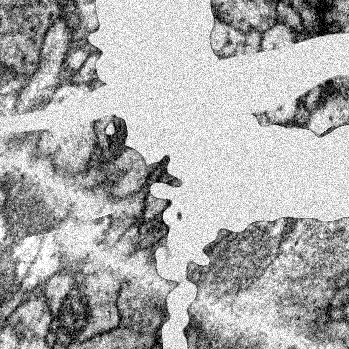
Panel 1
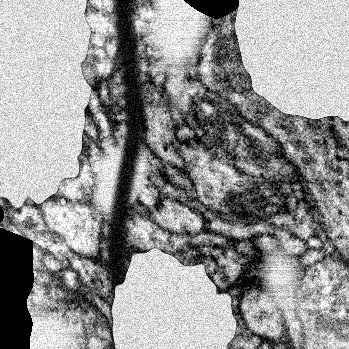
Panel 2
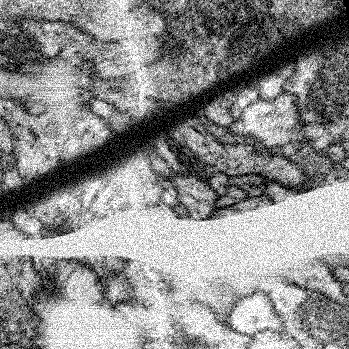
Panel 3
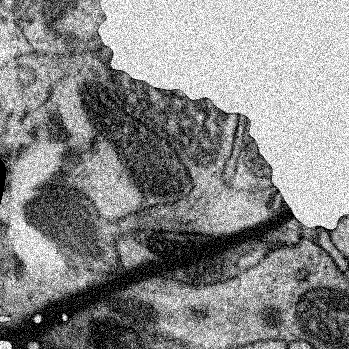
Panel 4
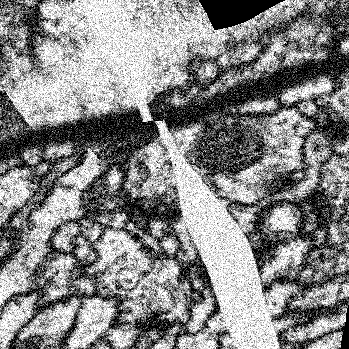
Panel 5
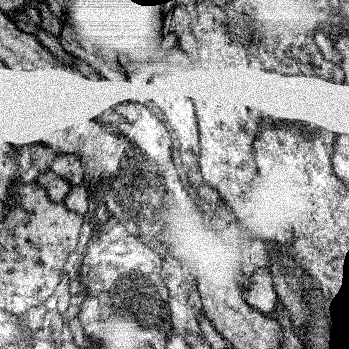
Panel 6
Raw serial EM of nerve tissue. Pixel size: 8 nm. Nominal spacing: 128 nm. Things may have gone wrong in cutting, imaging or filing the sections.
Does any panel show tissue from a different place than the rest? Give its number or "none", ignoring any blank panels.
4

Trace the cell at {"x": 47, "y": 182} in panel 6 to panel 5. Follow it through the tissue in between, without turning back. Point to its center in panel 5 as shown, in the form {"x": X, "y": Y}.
{"x": 83, "y": 249}

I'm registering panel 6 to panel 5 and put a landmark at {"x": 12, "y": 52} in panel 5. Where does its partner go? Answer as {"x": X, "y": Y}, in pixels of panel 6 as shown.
{"x": 280, "y": 127}

